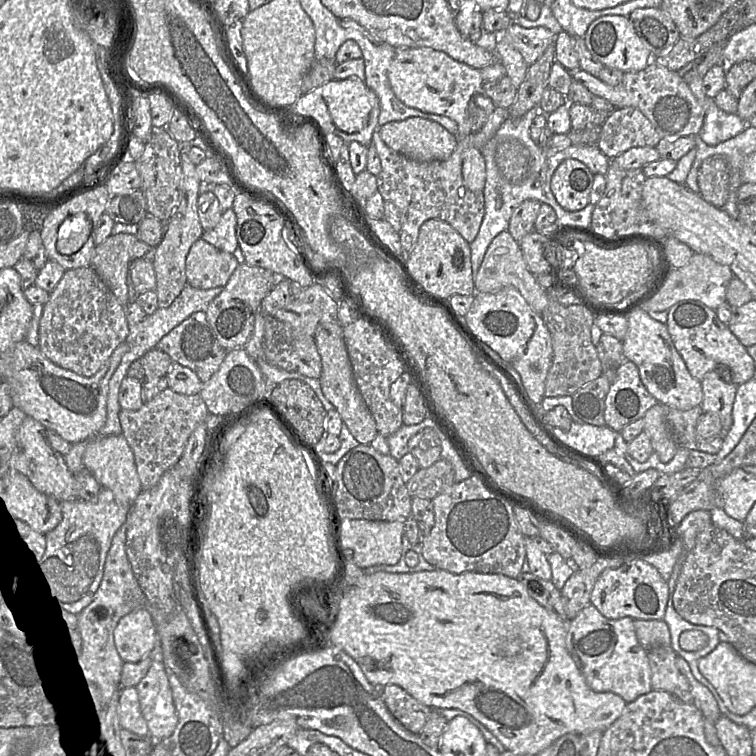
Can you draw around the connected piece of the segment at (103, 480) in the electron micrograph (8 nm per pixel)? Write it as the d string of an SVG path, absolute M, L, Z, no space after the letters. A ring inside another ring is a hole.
M122 434L92 438L83 455L84 468L91 473L102 488L108 488L116 501L131 505L143 490L136 470L133 451Z

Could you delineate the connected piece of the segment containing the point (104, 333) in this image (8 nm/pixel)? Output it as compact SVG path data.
M91 266L82 267L66 270L54 290L49 294L47 303L43 305L38 348L55 365L77 375L91 377L99 371L113 351L125 342L128 333L129 325L124 307L119 304Z

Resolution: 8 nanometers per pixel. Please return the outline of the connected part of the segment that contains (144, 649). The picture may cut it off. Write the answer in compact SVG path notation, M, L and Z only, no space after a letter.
M145 608L136 609L118 622L114 643L123 663L137 663L155 653L161 658L161 649L155 623Z

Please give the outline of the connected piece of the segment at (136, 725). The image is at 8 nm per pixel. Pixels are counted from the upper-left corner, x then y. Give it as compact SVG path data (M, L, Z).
M136 688L120 689L118 716L121 729L139 736L149 736L149 729L141 713Z

